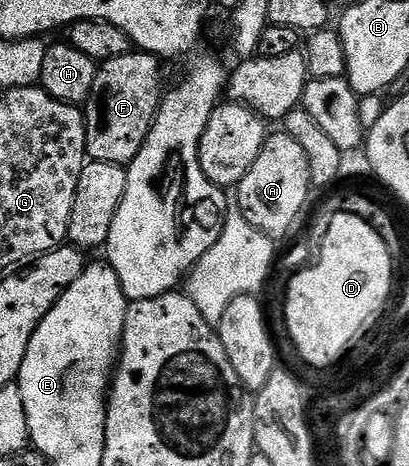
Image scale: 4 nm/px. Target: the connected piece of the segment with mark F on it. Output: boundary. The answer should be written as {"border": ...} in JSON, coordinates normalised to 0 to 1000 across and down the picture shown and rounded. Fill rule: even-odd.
{"border":[[[342,109],[244,133],[232,187],[203,227],[218,345],[313,356],[340,333],[394,227],[394,139],[377,114]]]}

